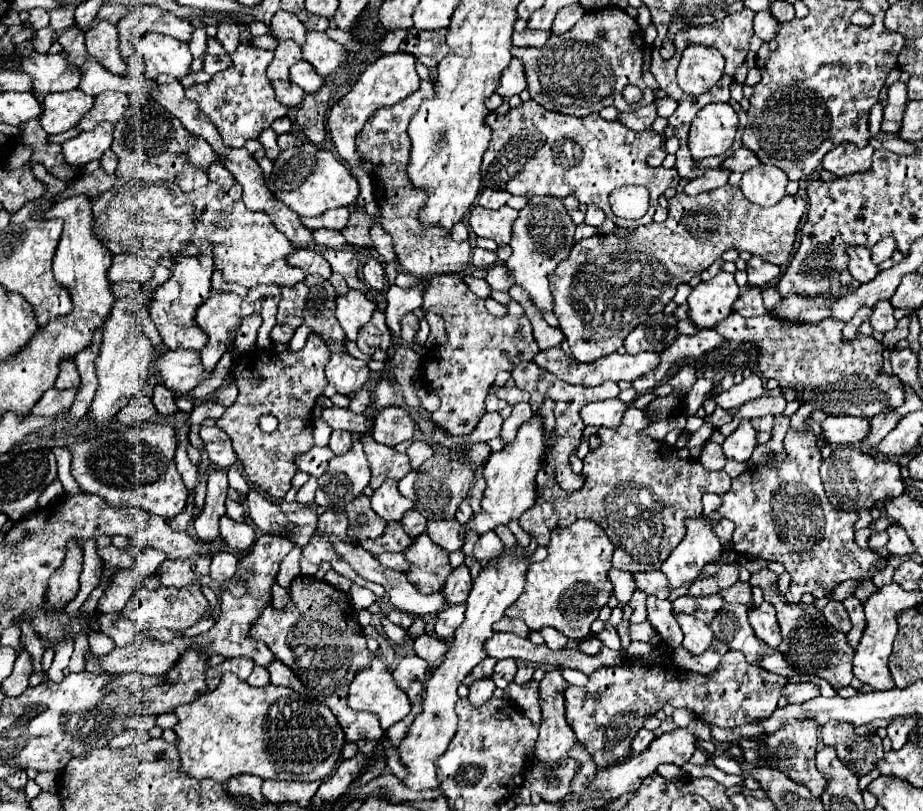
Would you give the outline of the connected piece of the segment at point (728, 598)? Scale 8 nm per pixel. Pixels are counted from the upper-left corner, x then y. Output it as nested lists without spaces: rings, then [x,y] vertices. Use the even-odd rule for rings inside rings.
[[[735,582],[733,586],[729,586],[727,590],[721,590],[719,592],[725,602],[729,604],[743,604],[747,606],[749,610],[753,608],[753,600],[751,600],[751,584],[749,582]]]

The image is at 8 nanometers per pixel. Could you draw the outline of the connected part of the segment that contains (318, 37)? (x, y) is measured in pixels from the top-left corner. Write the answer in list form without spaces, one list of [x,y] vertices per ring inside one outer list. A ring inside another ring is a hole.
[[[307,32],[307,42],[303,44],[303,60],[307,60],[319,76],[327,78],[347,60],[347,50],[333,42],[325,32]]]

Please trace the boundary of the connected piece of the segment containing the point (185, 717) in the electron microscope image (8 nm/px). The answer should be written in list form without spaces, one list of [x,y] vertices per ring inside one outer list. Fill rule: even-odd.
[[[231,672],[223,674],[223,680],[211,694],[203,694],[191,704],[179,706],[175,714],[179,724],[173,730],[179,736],[177,748],[181,754],[181,770],[197,780],[211,778],[215,782],[227,782],[237,774],[255,774],[263,780],[325,780],[333,774],[345,744],[343,728],[323,702],[303,698],[285,686],[267,684],[263,688],[253,688]],[[271,730],[279,732],[279,740],[273,742]]]

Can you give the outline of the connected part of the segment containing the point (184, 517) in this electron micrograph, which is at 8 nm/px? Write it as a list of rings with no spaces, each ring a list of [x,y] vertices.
[[[193,496],[187,498],[187,508],[183,510],[183,514],[167,520],[167,524],[177,530],[187,530],[191,526],[191,522],[193,522]]]

